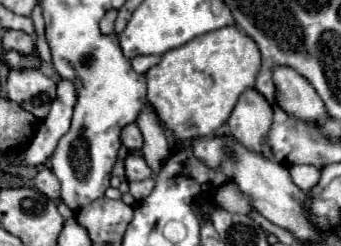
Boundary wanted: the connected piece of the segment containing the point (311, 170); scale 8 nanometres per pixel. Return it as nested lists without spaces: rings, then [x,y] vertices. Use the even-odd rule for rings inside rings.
[[[292,165],[290,177],[302,191],[310,191],[310,187],[314,187],[314,183],[320,179],[320,169],[314,165]]]

